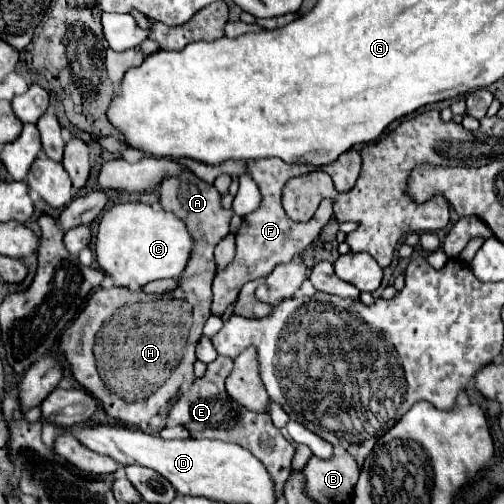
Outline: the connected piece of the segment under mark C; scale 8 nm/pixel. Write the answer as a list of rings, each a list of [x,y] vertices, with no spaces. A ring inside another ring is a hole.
[[[124,203],[124,205],[114,205],[110,211],[102,215],[94,249],[96,249],[96,259],[98,259],[100,269],[108,273],[116,285],[144,287],[146,283],[156,281],[156,279],[170,279],[170,277],[178,279],[190,261],[194,243],[192,243],[188,227],[174,213],[164,211],[164,209],[156,211],[146,203]]]

